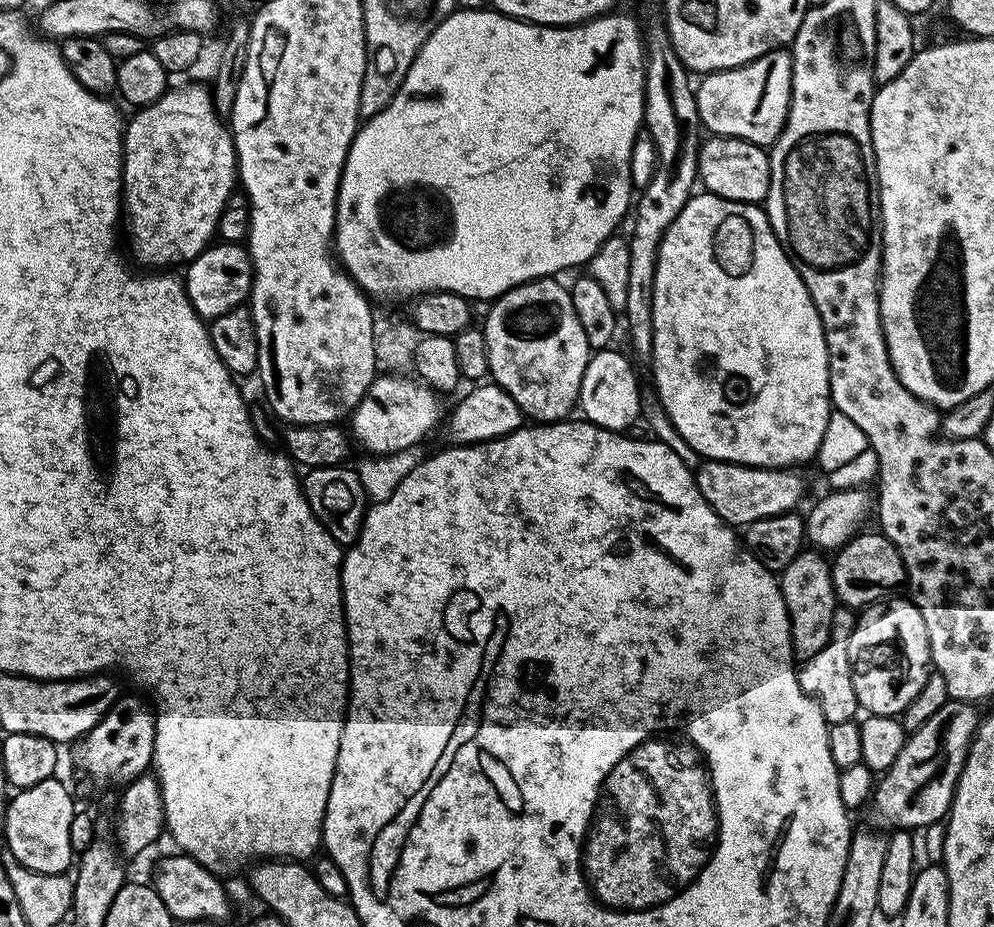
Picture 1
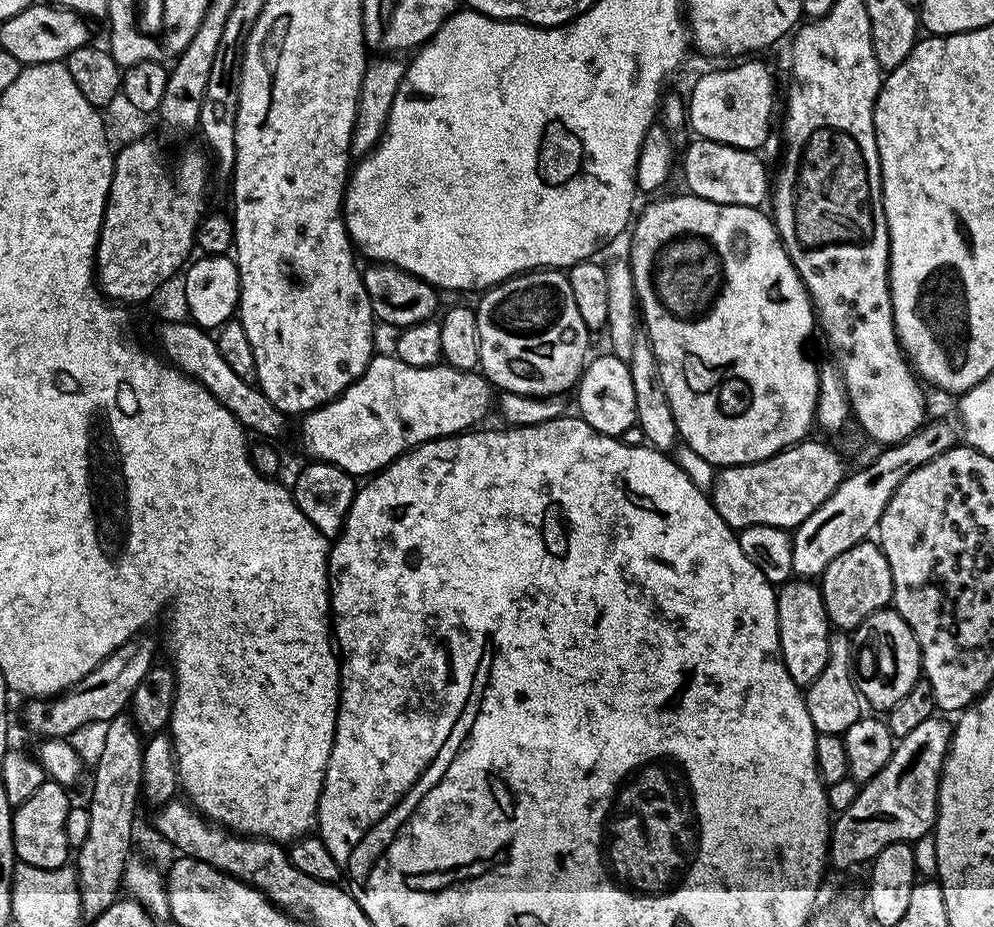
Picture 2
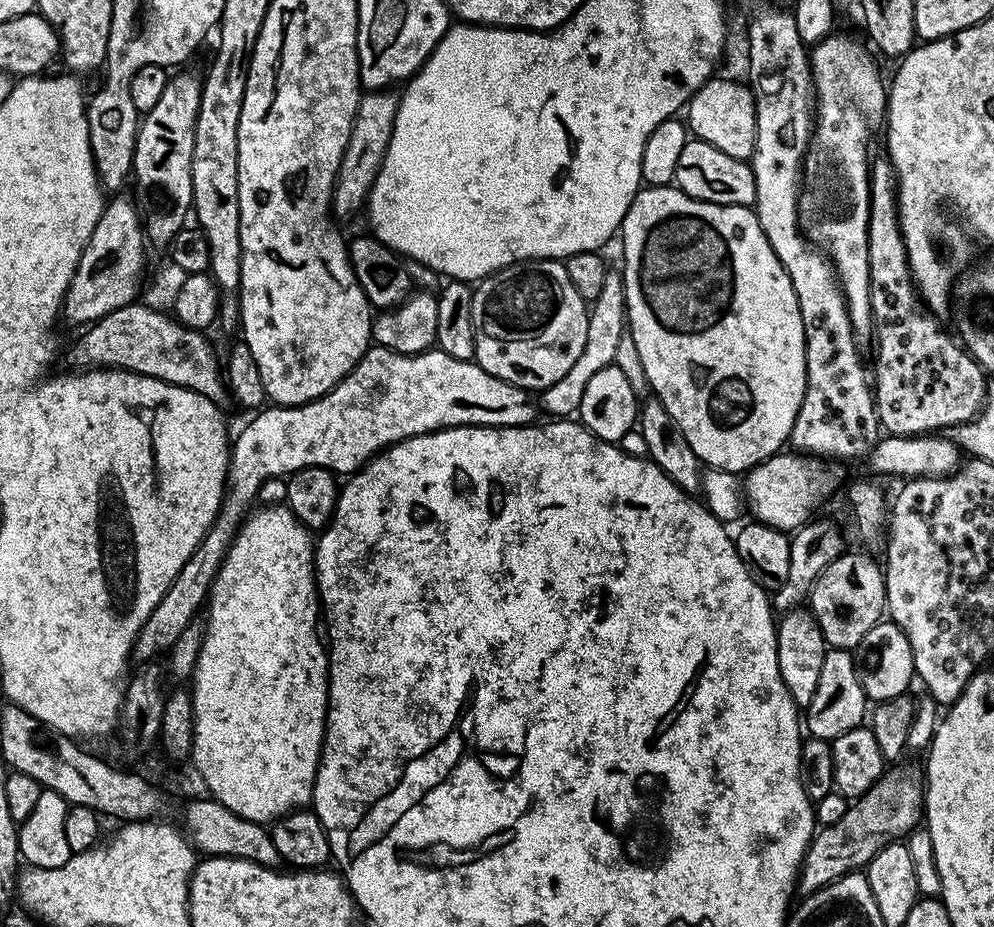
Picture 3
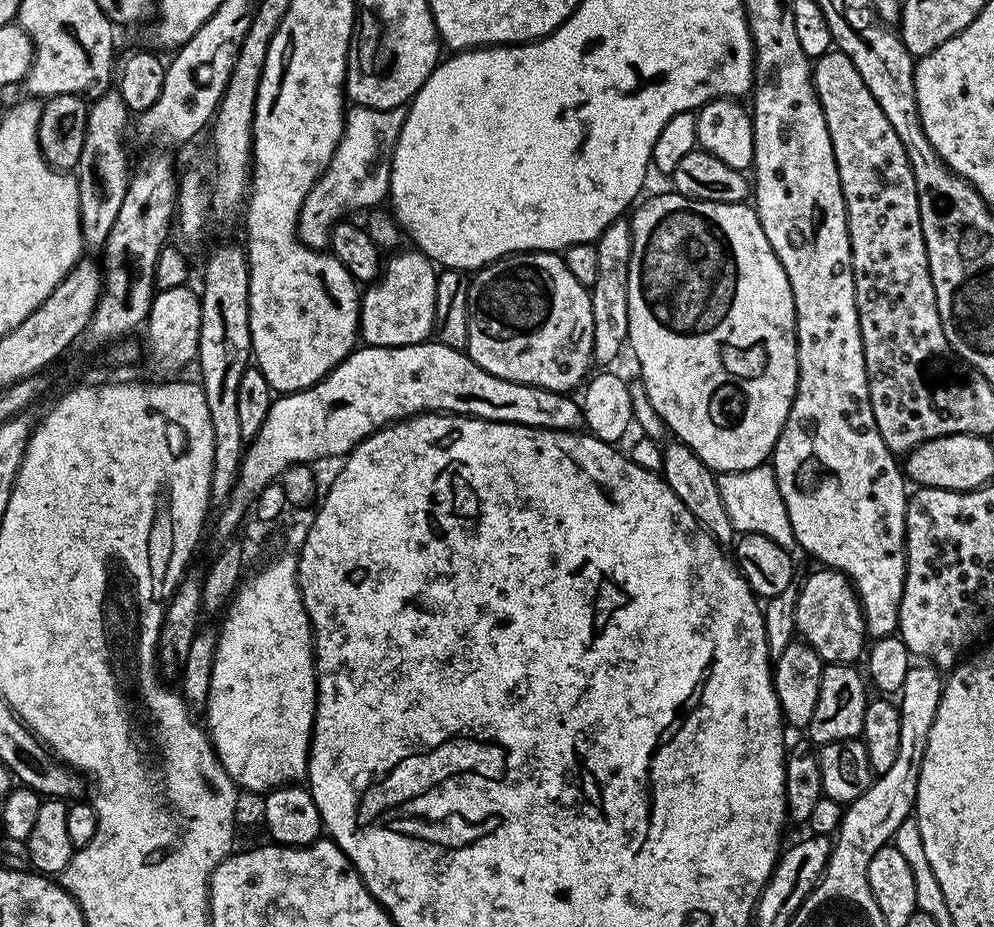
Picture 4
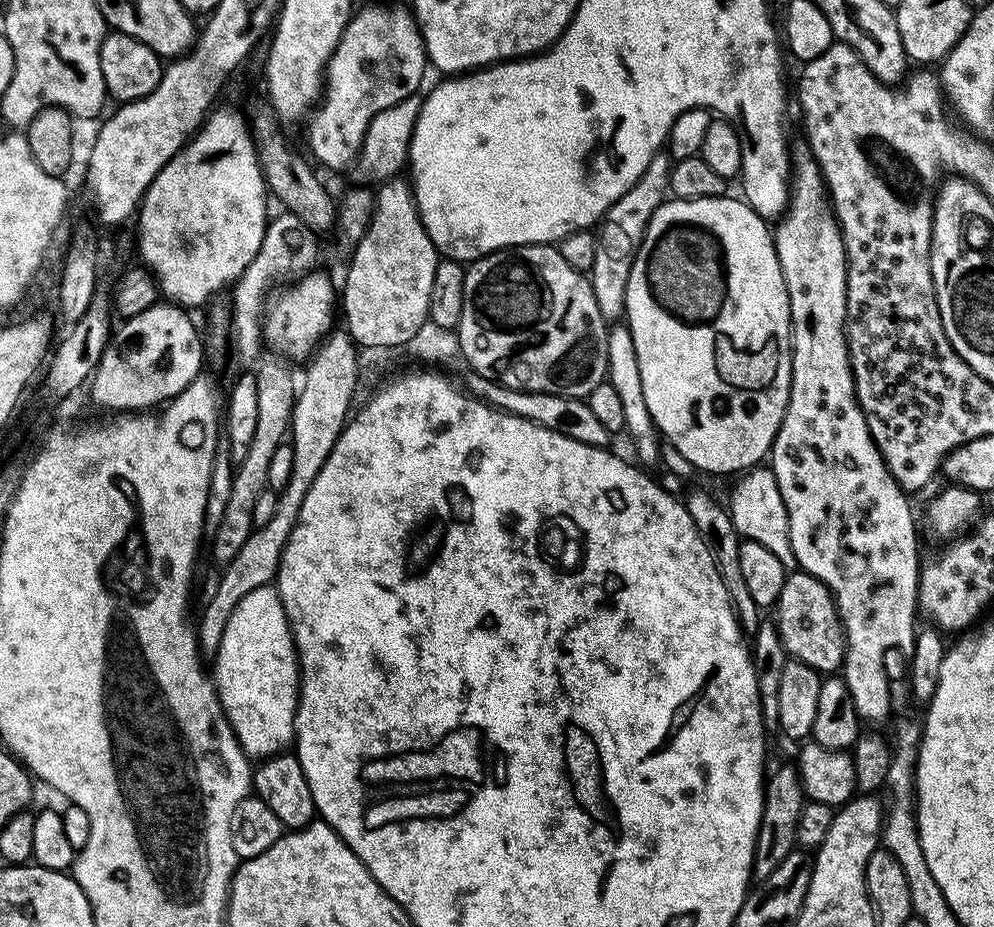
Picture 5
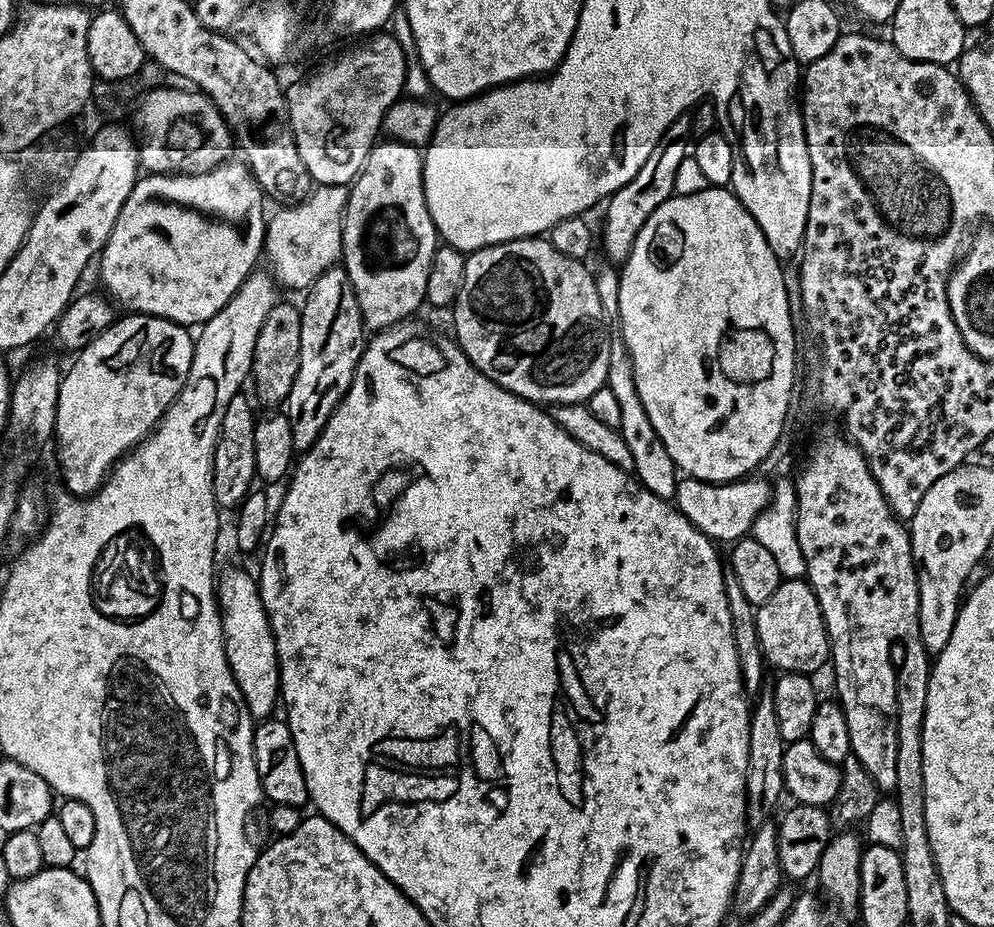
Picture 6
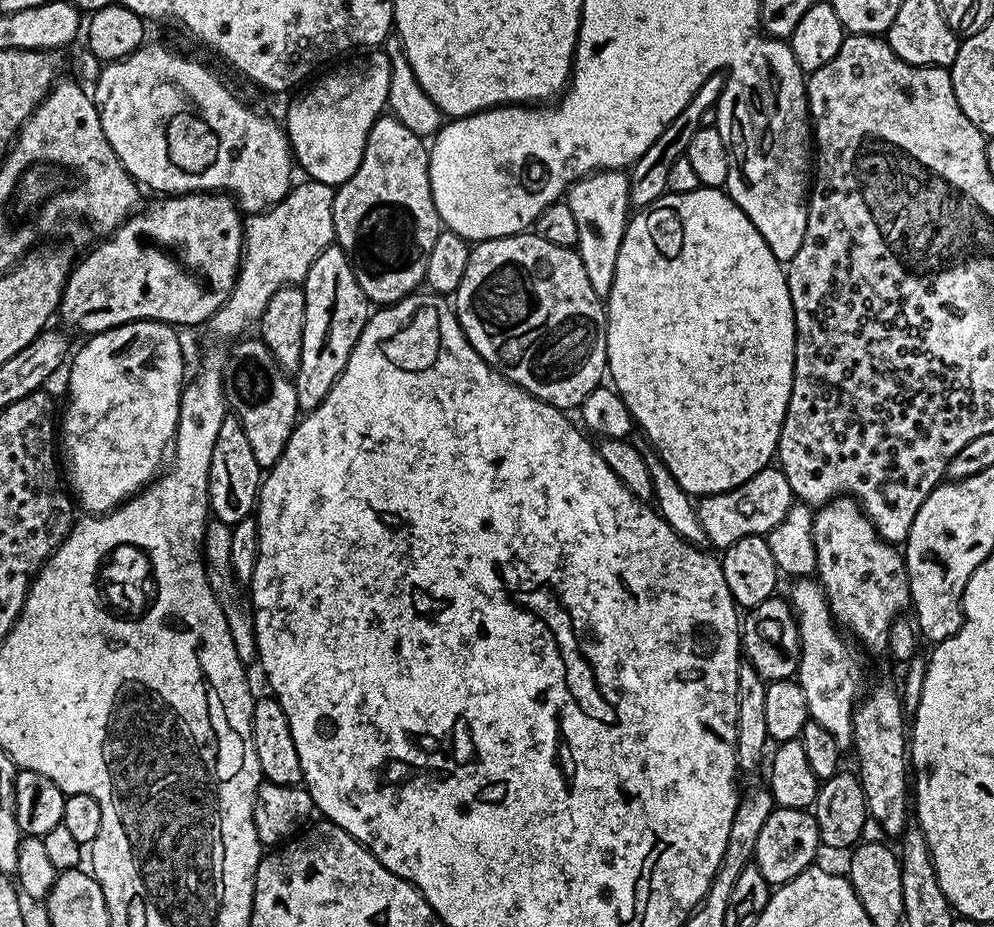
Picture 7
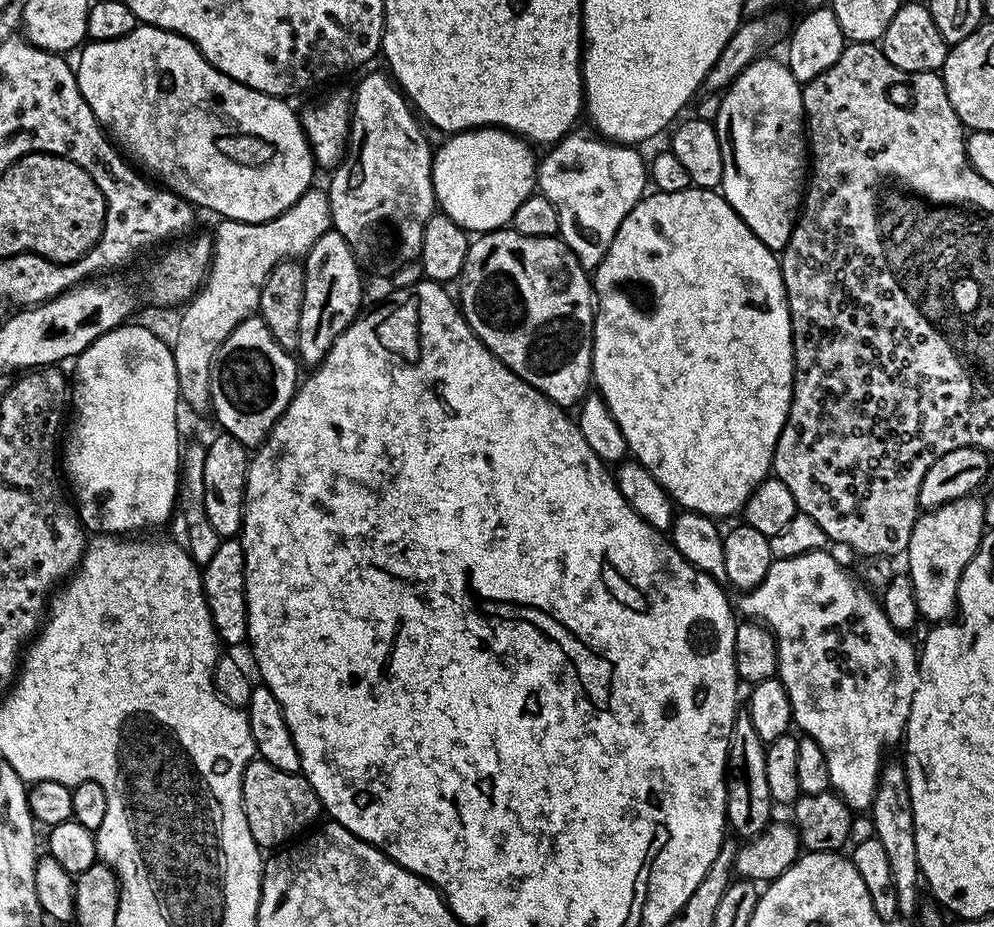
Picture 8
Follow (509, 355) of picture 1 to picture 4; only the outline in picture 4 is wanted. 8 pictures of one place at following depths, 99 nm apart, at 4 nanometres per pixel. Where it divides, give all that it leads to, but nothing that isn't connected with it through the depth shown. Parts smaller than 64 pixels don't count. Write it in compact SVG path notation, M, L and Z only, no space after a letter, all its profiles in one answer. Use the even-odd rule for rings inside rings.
M514 252L471 277L466 351L482 370L510 382L571 393L585 383L588 367L593 367L593 346L590 292L566 270L563 255Z

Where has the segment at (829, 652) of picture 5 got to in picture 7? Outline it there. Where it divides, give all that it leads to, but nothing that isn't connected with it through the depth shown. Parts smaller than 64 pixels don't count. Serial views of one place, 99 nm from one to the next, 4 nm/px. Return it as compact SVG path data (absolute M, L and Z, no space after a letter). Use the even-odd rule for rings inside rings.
M779 595L771 596L766 602L759 604L757 608L747 609L742 620L740 643L743 655L746 657L747 663L754 666L756 673L765 682L795 677L800 667L800 625L796 622L796 614L792 611L791 603L787 599L780 599Z

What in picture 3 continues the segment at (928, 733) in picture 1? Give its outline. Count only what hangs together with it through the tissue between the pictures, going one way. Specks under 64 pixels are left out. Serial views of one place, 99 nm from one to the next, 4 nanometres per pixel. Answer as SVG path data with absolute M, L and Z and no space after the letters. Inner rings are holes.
M916 768L885 771L878 783L855 801L842 818L823 825L812 837L797 877L797 891L804 896L813 895L830 881L867 867L874 854L887 843L909 835L924 815L924 785L921 769L920 772Z

